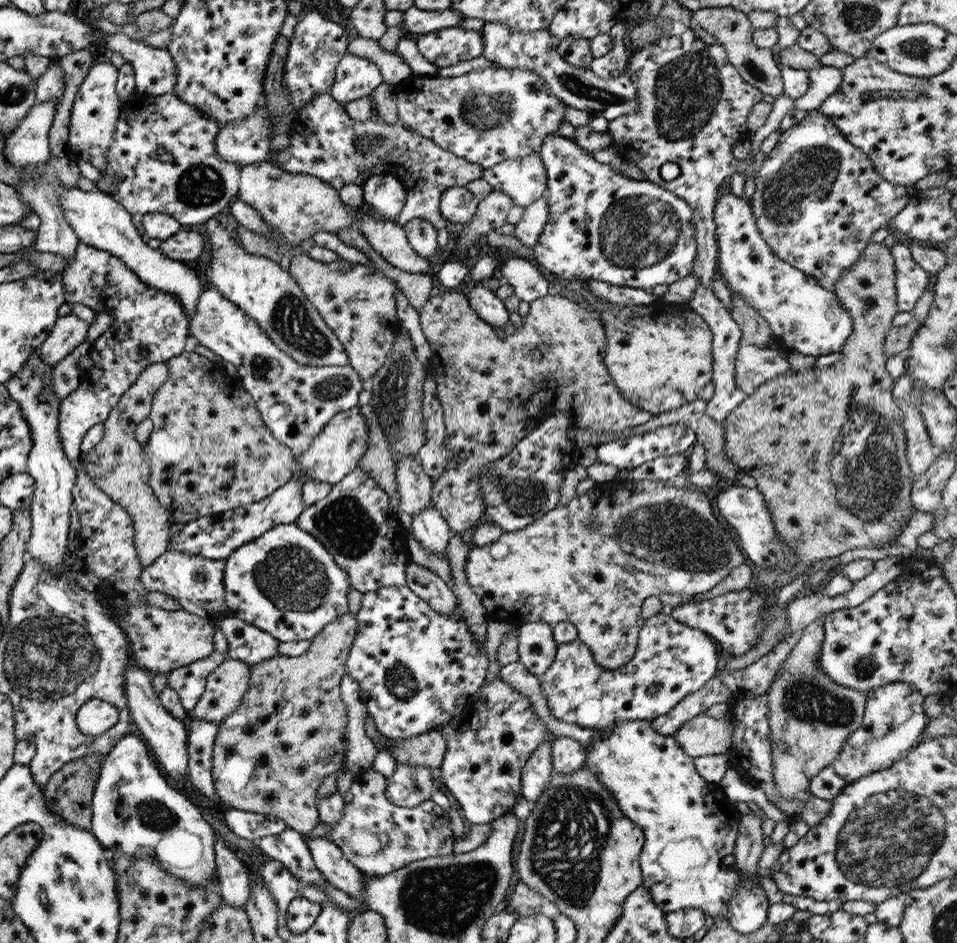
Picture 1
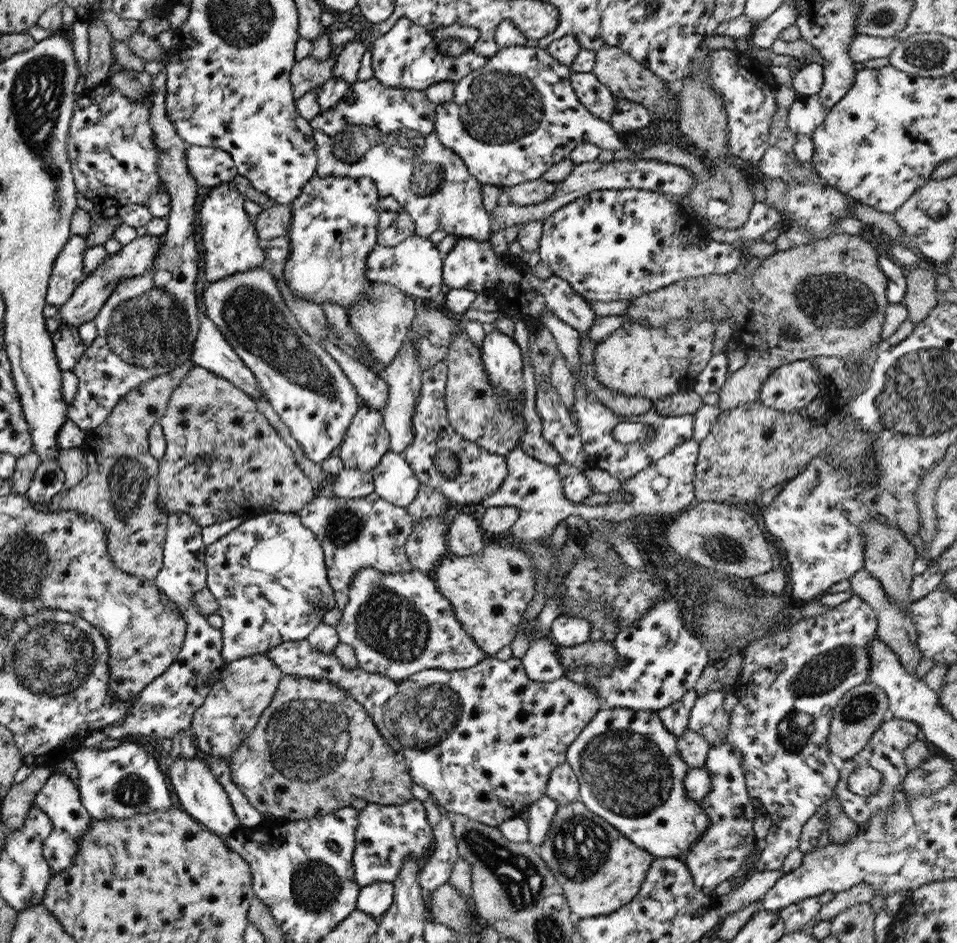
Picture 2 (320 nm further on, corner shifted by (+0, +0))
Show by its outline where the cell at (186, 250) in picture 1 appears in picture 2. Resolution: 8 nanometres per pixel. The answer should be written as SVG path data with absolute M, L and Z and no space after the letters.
M142 235L135 237L129 243L121 245L121 248L113 254L107 254L102 263L86 274L82 281L76 286L75 291L65 301L63 306L57 310L57 318L60 324L77 328L83 322L92 320L99 312L103 303L111 295L111 291L122 278L133 275L144 275L151 270L154 254L160 248L160 236Z

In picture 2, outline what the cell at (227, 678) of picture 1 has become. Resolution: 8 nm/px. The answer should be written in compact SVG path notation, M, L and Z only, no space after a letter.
M265 653L225 663L220 670L216 686L204 696L201 707L192 717L191 726L188 729L198 754L224 758L229 763L238 744L247 738L258 721L259 715L271 702L281 676L279 668L267 658Z

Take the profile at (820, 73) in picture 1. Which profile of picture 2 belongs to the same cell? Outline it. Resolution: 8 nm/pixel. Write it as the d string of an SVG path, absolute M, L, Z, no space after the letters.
M798 96L787 113L787 128L797 134L810 134L825 120L826 108L819 104L818 96Z

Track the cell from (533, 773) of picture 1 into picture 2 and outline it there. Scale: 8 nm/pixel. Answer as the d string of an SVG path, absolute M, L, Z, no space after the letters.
M542 794L539 800L532 802L527 807L528 841L540 846L549 830L549 825L557 807L556 802L546 794Z

